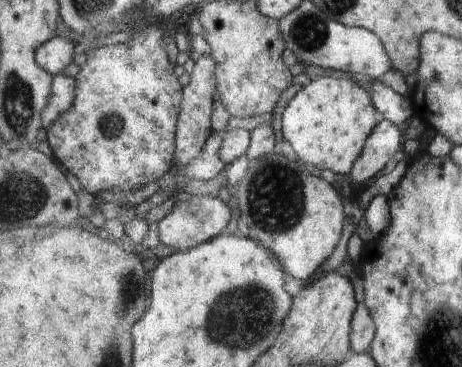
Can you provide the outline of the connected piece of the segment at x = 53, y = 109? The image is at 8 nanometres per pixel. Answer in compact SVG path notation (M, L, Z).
M57 75L52 77L51 90L49 104L43 111L43 126L46 129L72 107L72 102L76 99L76 82L73 77Z

